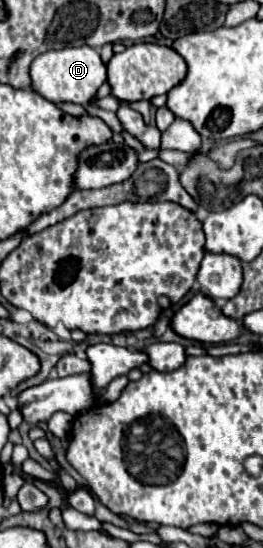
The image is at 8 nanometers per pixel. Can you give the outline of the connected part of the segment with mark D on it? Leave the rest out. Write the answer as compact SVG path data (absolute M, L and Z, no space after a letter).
M81 45L81 47L65 47L59 51L55 49L45 51L39 57L35 57L35 61L31 63L31 81L33 89L53 103L71 101L85 105L91 101L95 91L107 81L107 73L99 53L89 45Z

